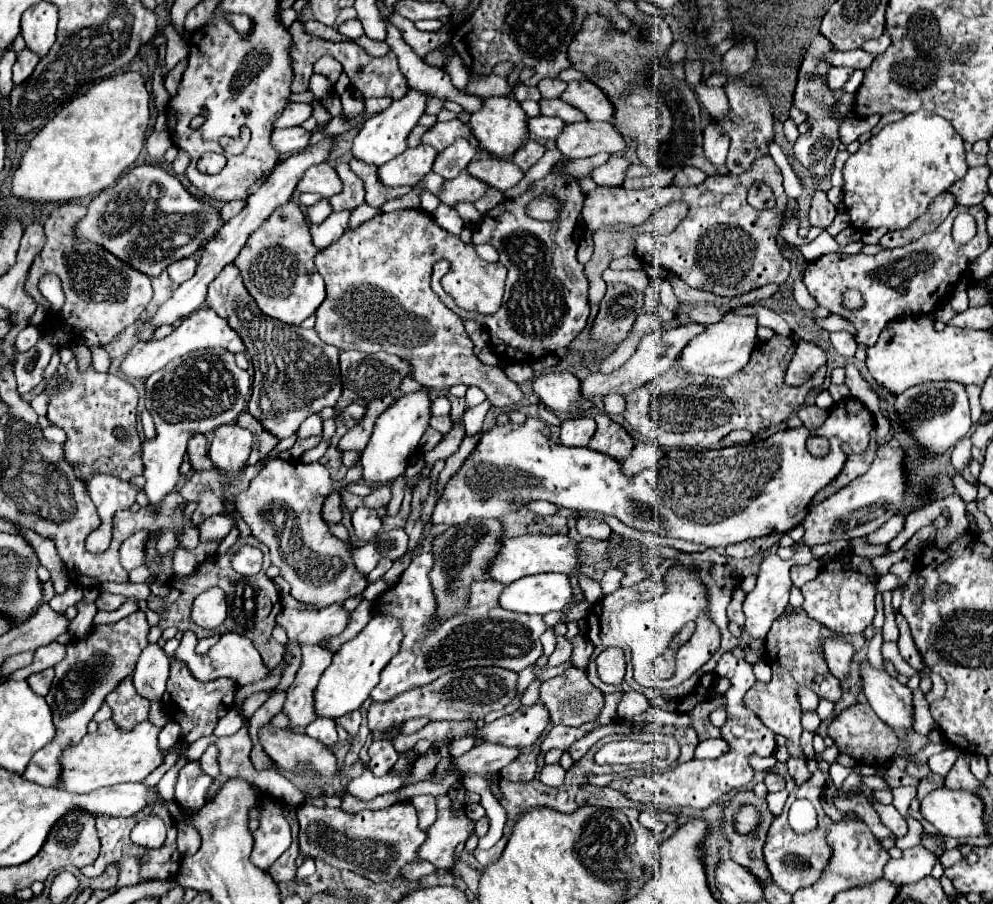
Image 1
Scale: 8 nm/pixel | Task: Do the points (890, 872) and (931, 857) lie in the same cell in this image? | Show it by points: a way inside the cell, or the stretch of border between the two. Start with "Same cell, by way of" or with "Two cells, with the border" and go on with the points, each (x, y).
Same cell, by way of (910, 861)

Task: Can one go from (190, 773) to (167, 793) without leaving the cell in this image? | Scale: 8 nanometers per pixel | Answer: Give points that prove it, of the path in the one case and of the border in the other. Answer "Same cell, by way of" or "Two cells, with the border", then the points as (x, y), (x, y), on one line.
Two cells, with the border (174, 801), (175, 786), (177, 784), (179, 770), (181, 770), (181, 768), (183, 768), (183, 766), (185, 766), (185, 764), (187, 764), (189, 760)

